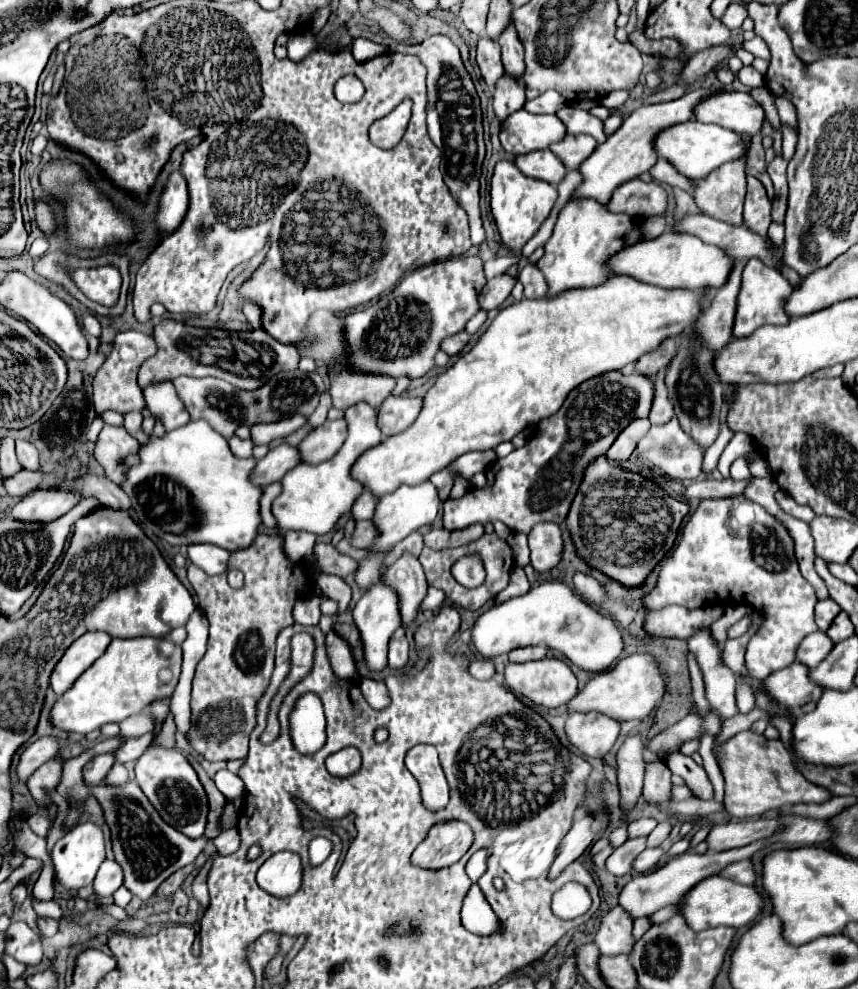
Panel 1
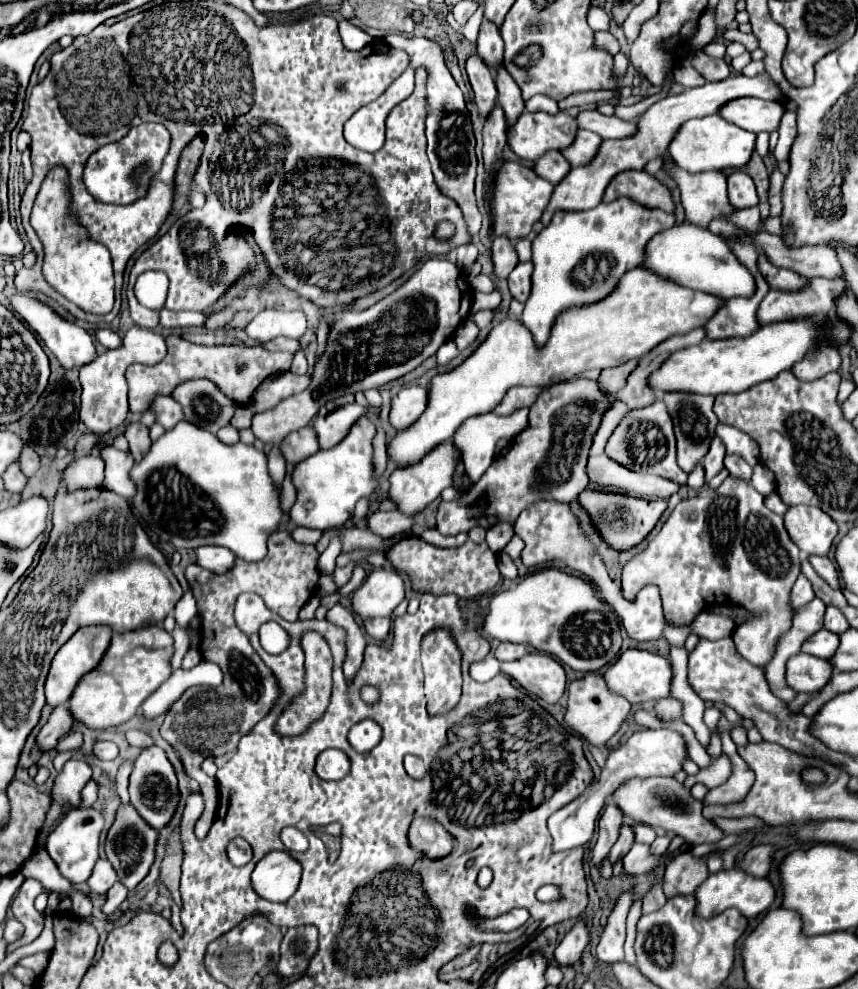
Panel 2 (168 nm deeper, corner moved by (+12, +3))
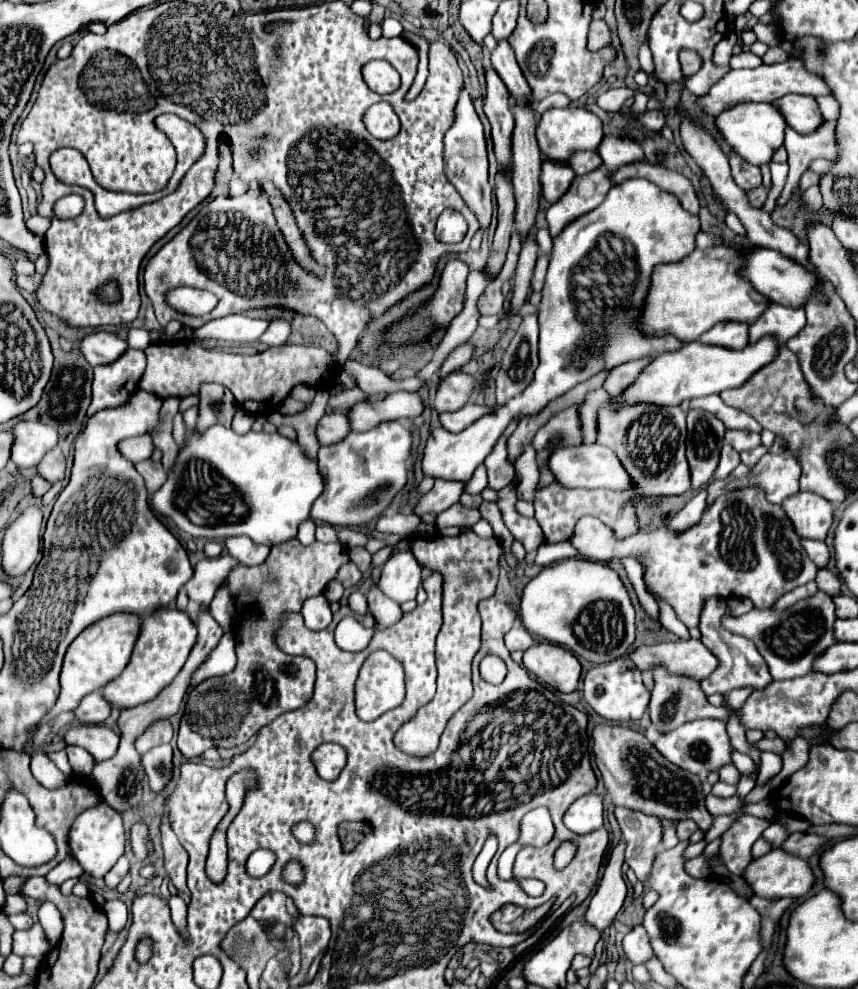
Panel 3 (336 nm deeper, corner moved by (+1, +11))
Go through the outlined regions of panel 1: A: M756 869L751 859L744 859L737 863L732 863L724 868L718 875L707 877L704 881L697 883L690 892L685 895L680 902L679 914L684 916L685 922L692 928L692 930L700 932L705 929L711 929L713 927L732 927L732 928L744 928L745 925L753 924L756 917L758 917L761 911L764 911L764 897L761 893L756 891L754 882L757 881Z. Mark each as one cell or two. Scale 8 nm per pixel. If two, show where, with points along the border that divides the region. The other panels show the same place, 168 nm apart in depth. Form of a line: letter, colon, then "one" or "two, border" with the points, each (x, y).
A: two, border (718, 874), (735, 882), (753, 884)

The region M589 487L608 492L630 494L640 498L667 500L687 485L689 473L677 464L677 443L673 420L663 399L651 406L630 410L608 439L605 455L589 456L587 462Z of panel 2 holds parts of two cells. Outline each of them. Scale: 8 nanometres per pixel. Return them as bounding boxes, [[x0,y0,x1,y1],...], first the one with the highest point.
[[605,399,689,485],[587,455,683,501]]

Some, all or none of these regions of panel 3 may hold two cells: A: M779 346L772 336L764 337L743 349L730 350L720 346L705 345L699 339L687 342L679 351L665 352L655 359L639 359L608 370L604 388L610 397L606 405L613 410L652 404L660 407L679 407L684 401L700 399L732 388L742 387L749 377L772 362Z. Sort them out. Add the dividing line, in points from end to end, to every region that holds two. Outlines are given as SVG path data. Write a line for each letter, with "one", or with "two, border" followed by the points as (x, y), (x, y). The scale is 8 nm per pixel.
A: two, border (652, 359), (630, 384), (620, 392), (610, 395)

